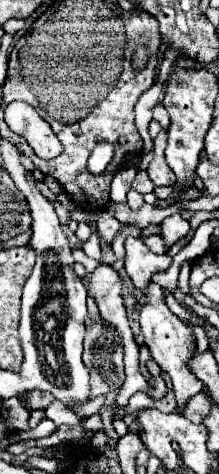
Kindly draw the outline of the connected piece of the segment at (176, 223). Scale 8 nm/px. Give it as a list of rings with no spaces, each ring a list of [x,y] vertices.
[[[172,214],[162,220],[162,238],[166,244],[174,244],[190,232],[190,224],[179,214]]]

